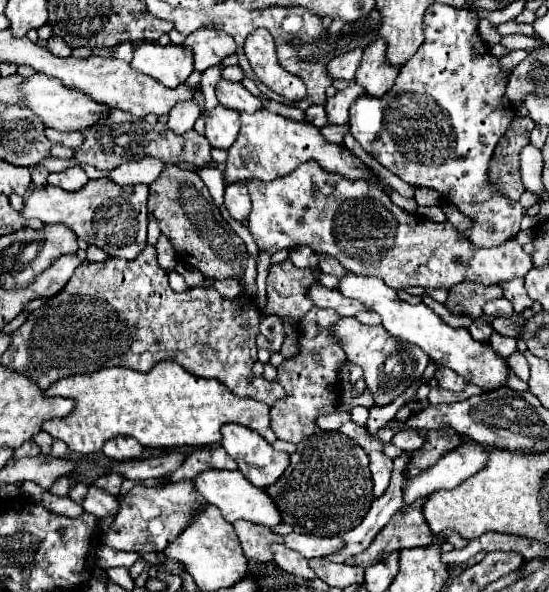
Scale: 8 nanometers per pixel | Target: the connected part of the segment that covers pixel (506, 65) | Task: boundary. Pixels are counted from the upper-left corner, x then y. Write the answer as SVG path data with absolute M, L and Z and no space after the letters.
M523 49L512 50L506 56L500 59L500 67L504 72L510 73L522 60L528 55L528 52Z

